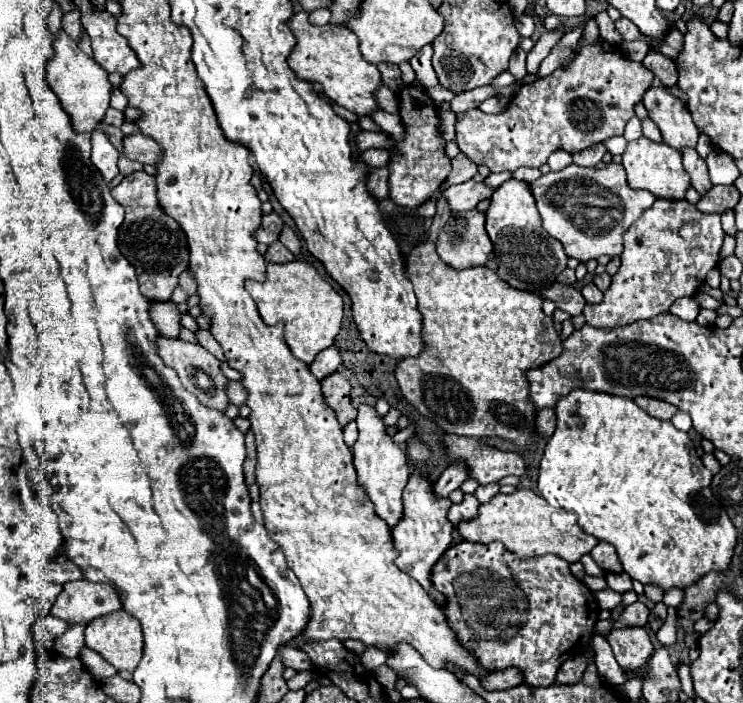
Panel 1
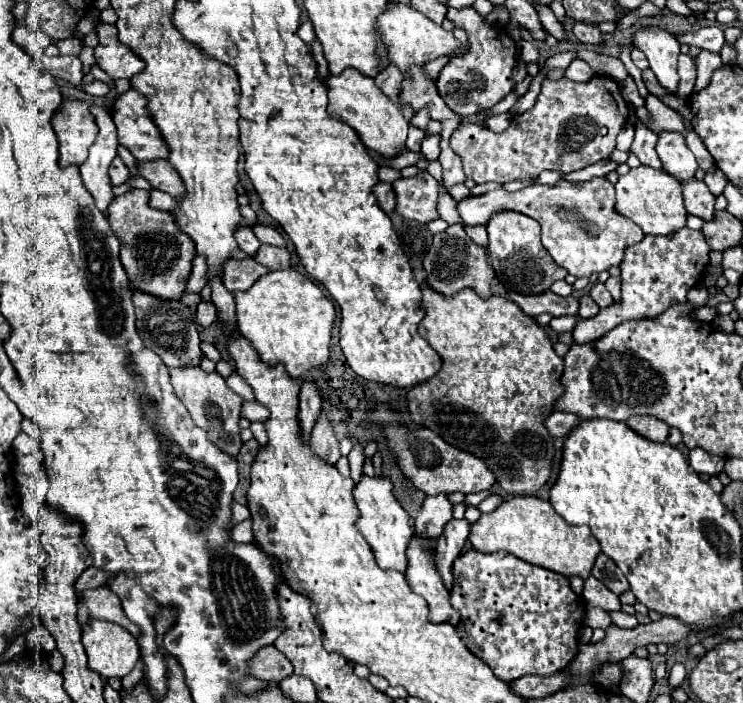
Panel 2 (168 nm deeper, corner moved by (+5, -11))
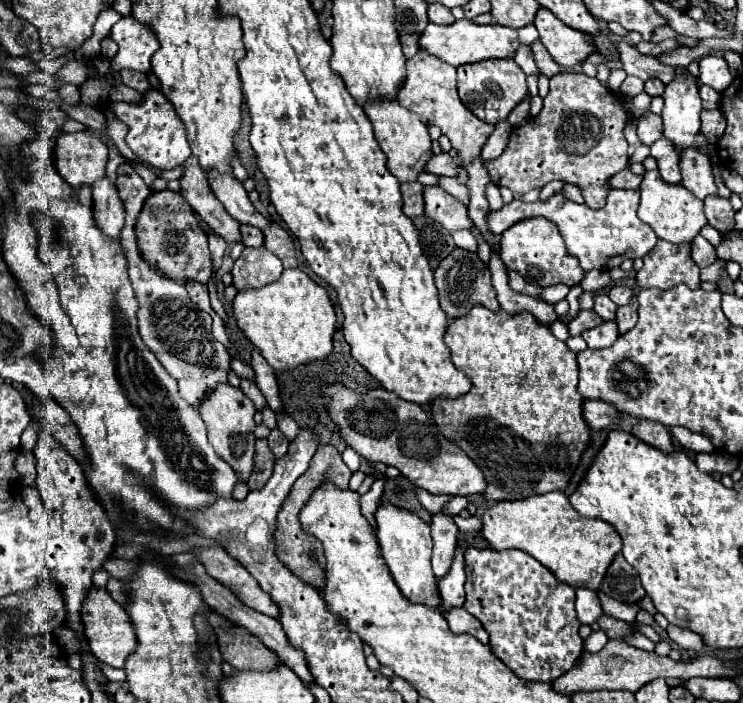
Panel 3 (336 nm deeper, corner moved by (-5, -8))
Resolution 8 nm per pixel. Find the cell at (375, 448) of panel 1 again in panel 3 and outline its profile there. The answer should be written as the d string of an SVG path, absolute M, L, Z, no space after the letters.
M381 504L377 508L377 538L381 546L381 556L385 558L391 576L403 596L413 600L413 604L427 604L429 608L437 608L441 598L437 590L437 578L431 568L431 534L429 526L415 516L413 512L395 508L393 504Z

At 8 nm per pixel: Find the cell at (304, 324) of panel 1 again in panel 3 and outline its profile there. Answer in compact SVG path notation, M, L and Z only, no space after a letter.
M299 268L285 270L277 282L263 288L239 290L233 300L233 314L239 330L273 370L291 370L309 360L325 358L333 350L335 308L327 290Z

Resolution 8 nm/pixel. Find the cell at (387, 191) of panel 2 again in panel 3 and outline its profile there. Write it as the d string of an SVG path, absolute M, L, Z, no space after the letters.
M407 182L401 184L403 192L403 212L409 218L423 214L423 186L419 182Z

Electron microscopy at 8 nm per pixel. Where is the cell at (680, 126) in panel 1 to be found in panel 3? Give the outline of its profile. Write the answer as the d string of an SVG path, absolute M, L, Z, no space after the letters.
M687 148L681 152L681 184L699 200L707 196L717 196L717 184L713 176L713 168L707 156L699 154L695 148Z

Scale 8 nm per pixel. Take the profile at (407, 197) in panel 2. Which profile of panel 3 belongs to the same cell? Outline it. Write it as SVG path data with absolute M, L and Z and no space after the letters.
M433 186L425 188L425 216L439 222L445 230L469 230L471 218L467 216L467 206L447 194L443 188Z

